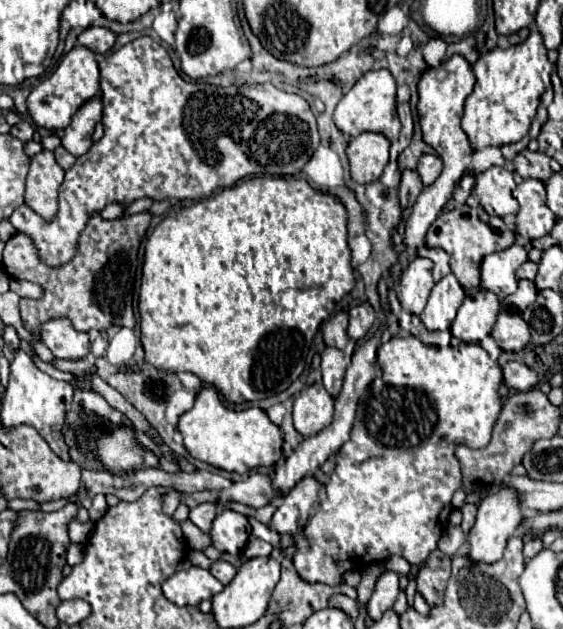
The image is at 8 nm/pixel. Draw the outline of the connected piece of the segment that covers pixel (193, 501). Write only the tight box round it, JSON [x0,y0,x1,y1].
[183,473,273,509]

